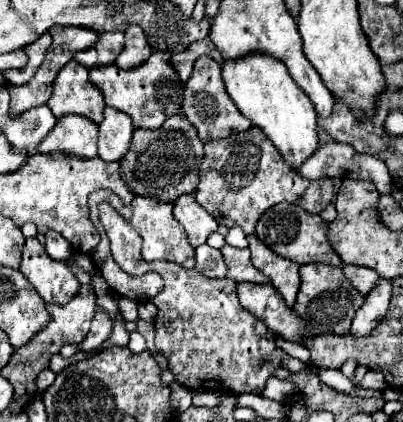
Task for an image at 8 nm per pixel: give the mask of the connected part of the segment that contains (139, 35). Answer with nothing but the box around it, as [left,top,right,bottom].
[116,25,154,69]

